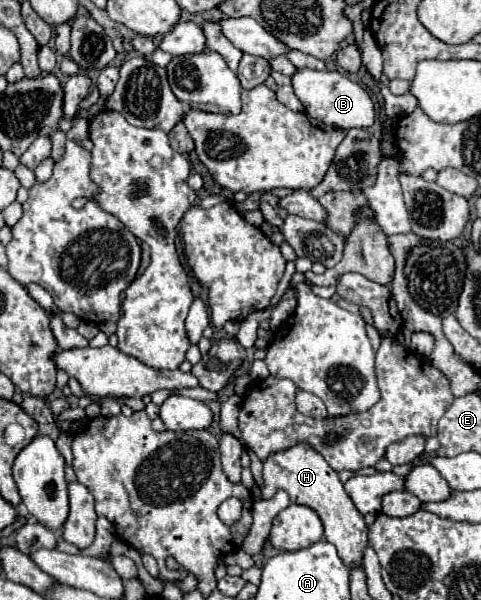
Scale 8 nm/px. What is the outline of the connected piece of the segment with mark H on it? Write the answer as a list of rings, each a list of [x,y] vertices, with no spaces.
[[[298,444],[268,456],[268,460],[264,460],[262,498],[272,498],[276,490],[284,490],[294,504],[308,506],[318,514],[324,524],[324,538],[336,546],[338,556],[348,568],[362,566],[364,548],[368,546],[368,526],[364,524],[364,516],[354,508],[342,482],[338,480],[338,474],[318,452],[314,452],[308,444]]]

